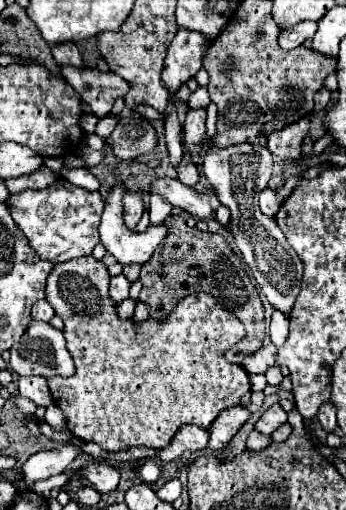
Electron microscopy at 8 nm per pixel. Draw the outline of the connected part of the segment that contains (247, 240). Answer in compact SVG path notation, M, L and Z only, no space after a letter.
M250 143L232 145L226 149L210 147L202 163L202 173L214 185L220 203L228 205L228 209L232 211L230 229L234 241L242 251L244 261L252 269L258 285L262 287L266 299L274 305L274 309L280 309L282 313L290 313L300 291L304 265L298 259L296 251L288 245L276 219L262 215L258 207L258 193L268 185L272 177L272 153L266 147L258 147Z

